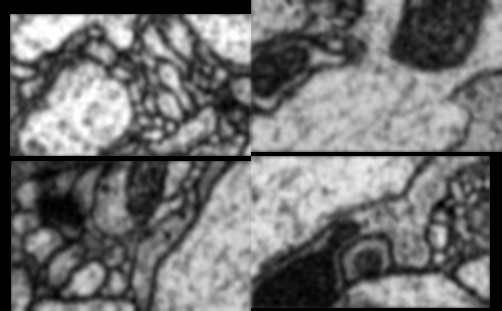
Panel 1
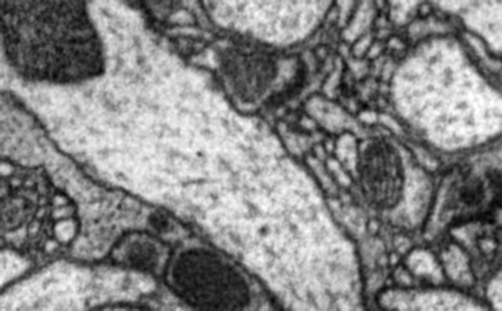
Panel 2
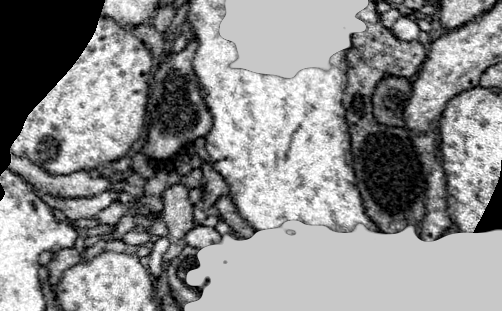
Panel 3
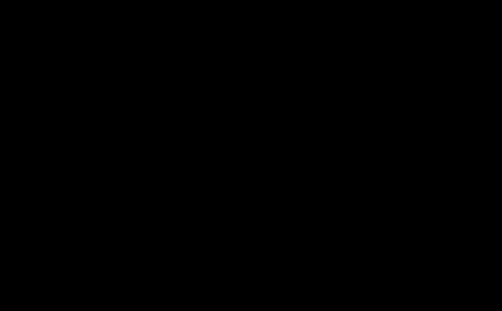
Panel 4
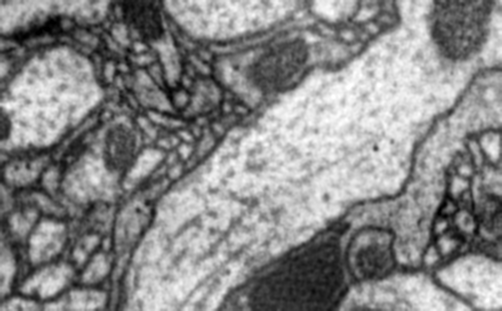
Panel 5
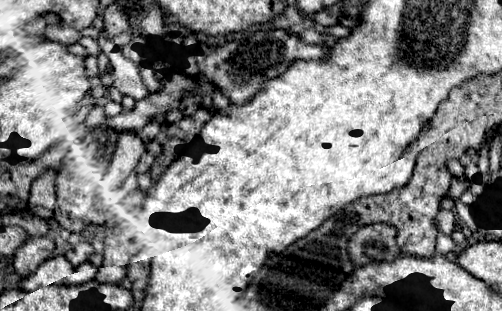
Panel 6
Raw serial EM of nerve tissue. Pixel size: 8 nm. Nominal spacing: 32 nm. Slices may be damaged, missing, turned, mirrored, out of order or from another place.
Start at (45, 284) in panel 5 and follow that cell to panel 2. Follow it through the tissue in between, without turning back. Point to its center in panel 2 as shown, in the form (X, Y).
(419, 262)

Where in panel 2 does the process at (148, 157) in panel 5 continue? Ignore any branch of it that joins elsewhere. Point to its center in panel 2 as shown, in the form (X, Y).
(345, 152)

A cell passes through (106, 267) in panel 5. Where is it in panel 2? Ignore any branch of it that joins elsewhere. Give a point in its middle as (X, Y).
(401, 279)

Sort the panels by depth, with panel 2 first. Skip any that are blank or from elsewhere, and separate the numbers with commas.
2, 3, 1, 6, 5

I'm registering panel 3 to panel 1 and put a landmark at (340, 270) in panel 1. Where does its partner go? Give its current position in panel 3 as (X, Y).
(389, 125)

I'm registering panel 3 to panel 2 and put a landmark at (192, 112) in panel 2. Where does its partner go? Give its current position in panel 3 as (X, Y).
(236, 79)

